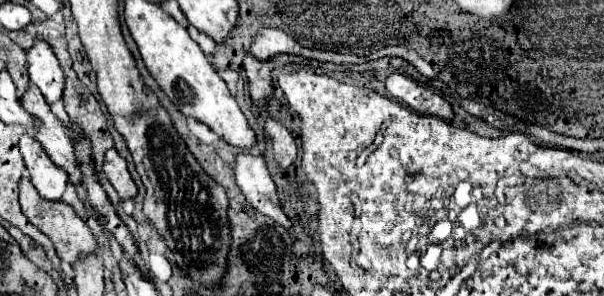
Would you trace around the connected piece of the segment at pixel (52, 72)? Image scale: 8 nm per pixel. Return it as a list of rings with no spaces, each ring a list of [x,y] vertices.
[[[37,41],[35,47],[27,51],[27,69],[29,69],[31,83],[39,87],[39,91],[43,93],[49,105],[61,101],[63,71],[51,47],[45,41]]]

